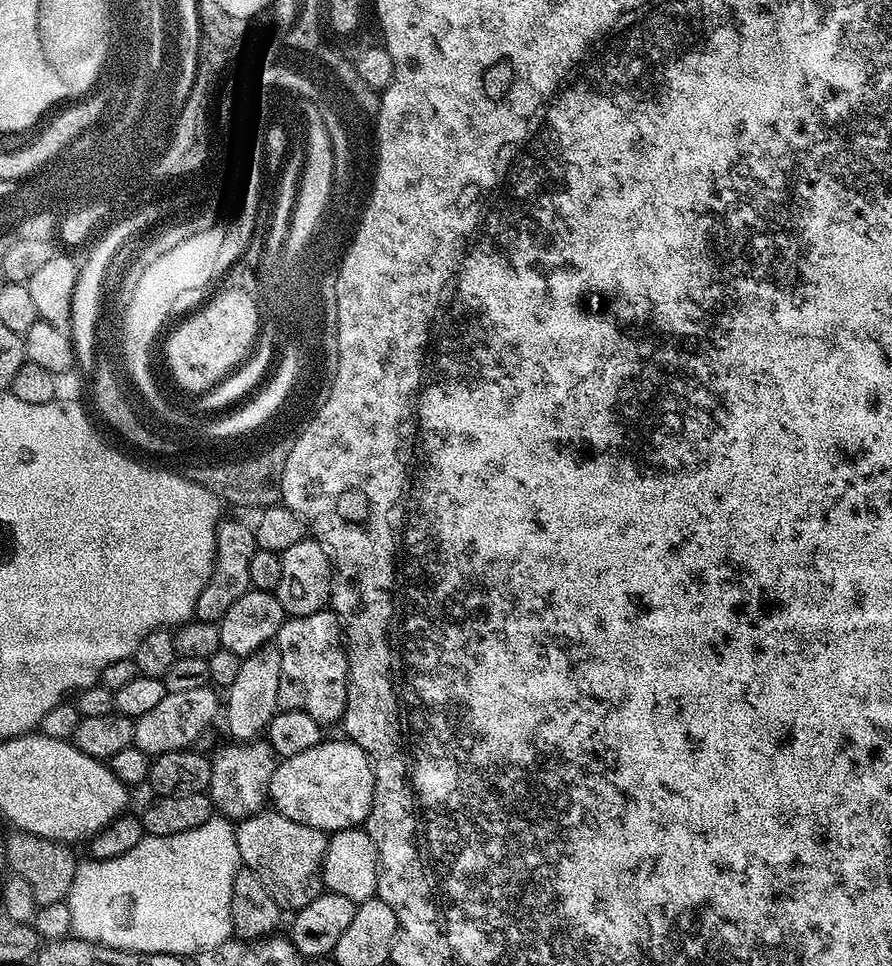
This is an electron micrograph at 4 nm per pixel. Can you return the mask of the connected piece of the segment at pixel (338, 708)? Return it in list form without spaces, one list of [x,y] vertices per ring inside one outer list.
[[[331,610],[285,619],[274,641],[282,658],[282,678],[278,682],[278,705],[281,709],[302,710],[321,726],[343,721],[348,701],[348,654],[342,639],[340,617]]]

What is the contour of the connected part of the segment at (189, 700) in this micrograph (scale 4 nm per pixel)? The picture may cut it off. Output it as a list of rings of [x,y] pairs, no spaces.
[[[211,687],[202,690],[186,690],[182,694],[174,694],[173,692],[165,692],[162,702],[158,702],[158,706],[154,706],[154,710],[135,717],[134,734],[132,735],[132,743],[135,748],[142,750],[150,758],[155,758],[166,754],[167,752],[182,752],[193,747],[192,744],[208,727],[212,724],[216,712],[218,716],[218,704],[216,708],[217,693]]]

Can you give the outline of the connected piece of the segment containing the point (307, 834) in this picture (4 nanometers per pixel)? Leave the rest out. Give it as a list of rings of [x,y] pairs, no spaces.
[[[261,810],[236,824],[236,841],[241,865],[262,878],[262,886],[281,909],[295,910],[320,896],[328,845],[328,836],[322,830],[302,826],[302,822],[294,822],[275,810]]]

